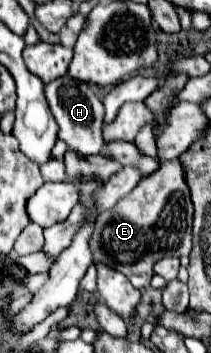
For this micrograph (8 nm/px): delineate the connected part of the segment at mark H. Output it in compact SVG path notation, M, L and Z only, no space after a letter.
M63 75L61 79L55 79L43 87L45 99L49 103L49 109L59 125L57 137L67 143L69 149L81 153L81 155L93 155L103 149L103 135L101 135L101 125L103 125L103 105L101 101L93 95L87 83L75 81L69 75Z

